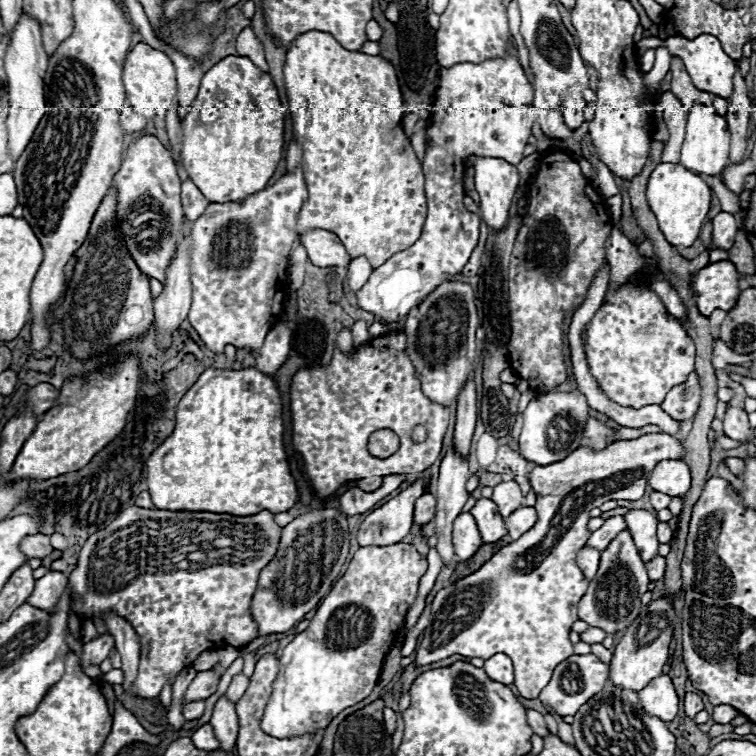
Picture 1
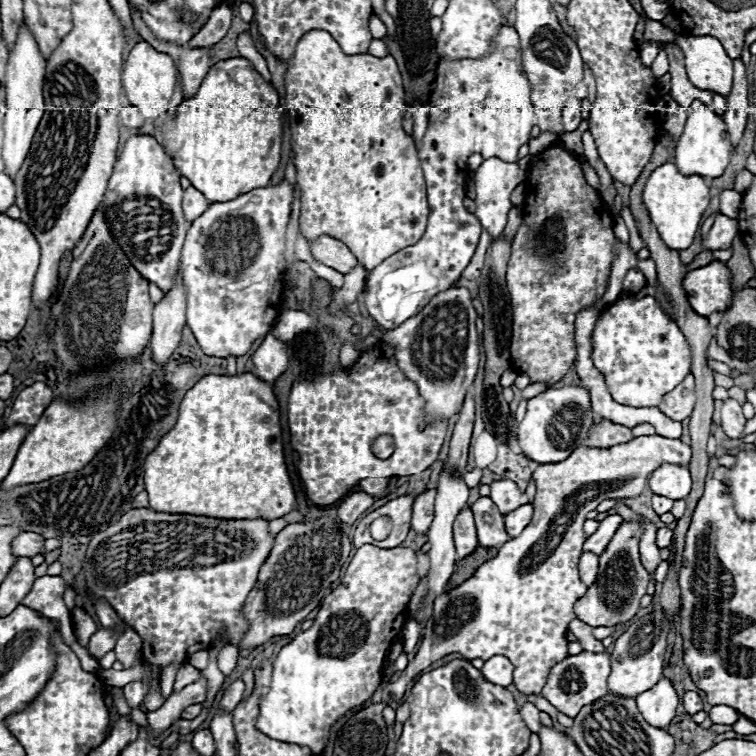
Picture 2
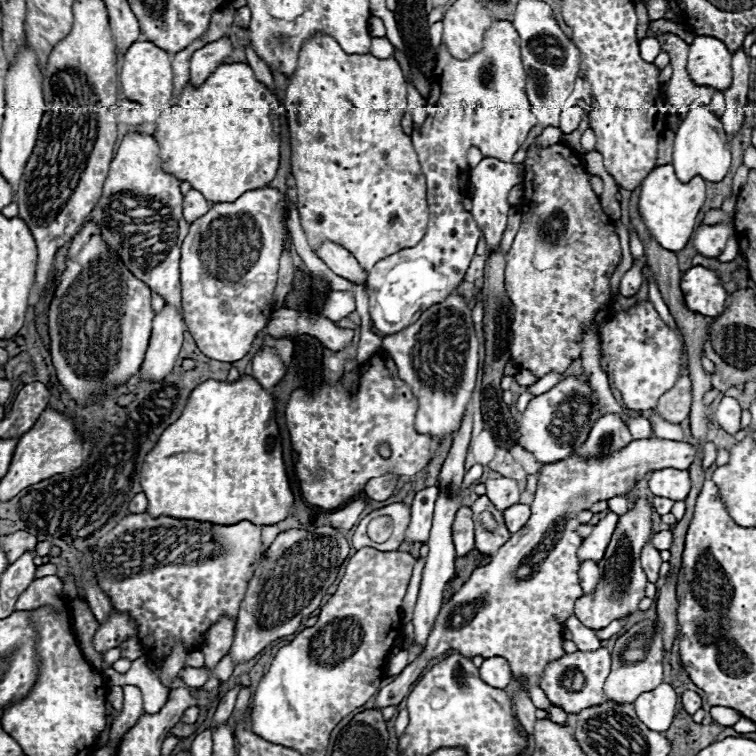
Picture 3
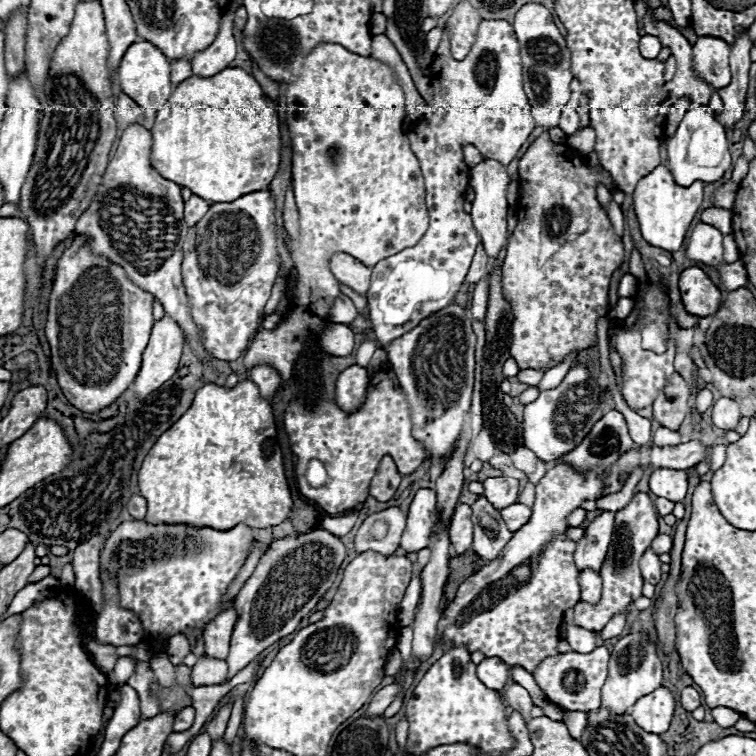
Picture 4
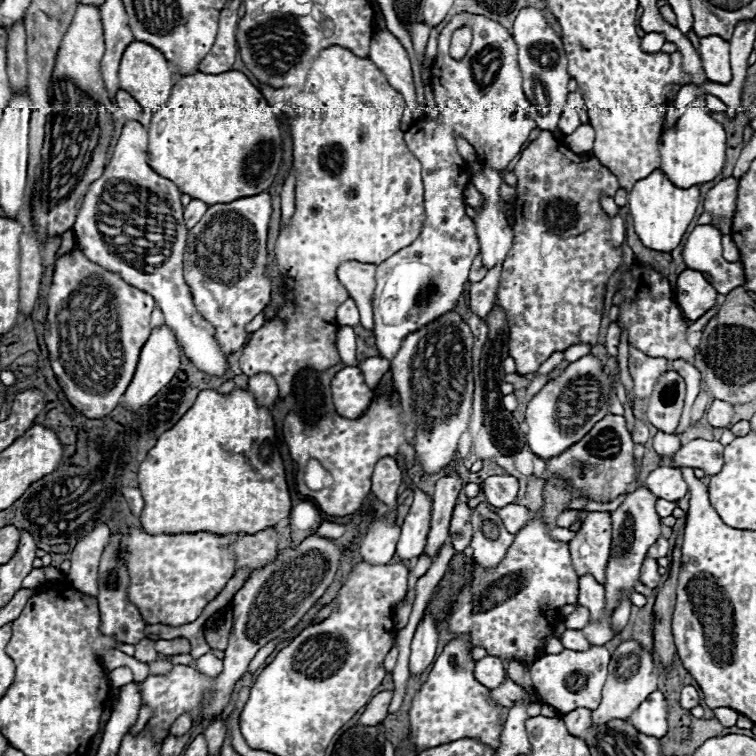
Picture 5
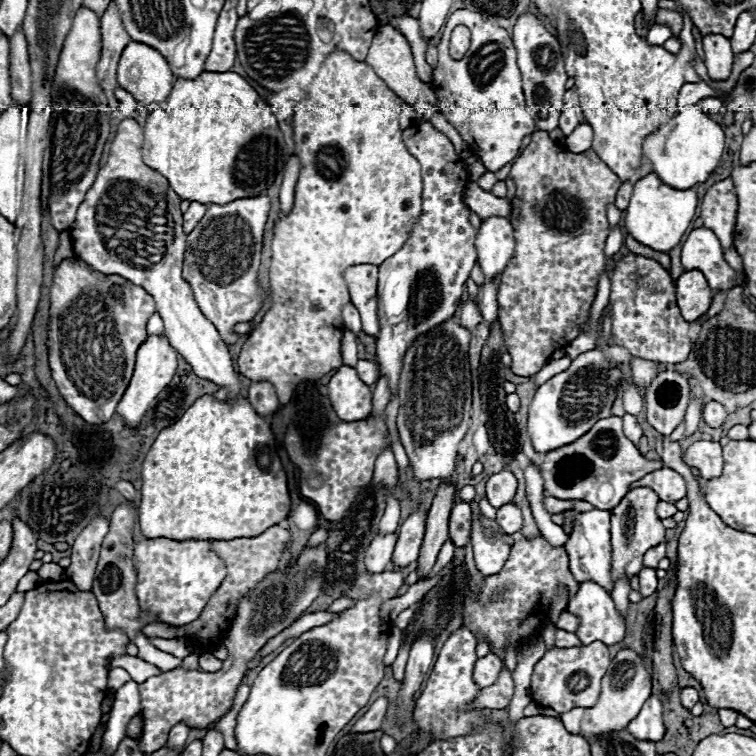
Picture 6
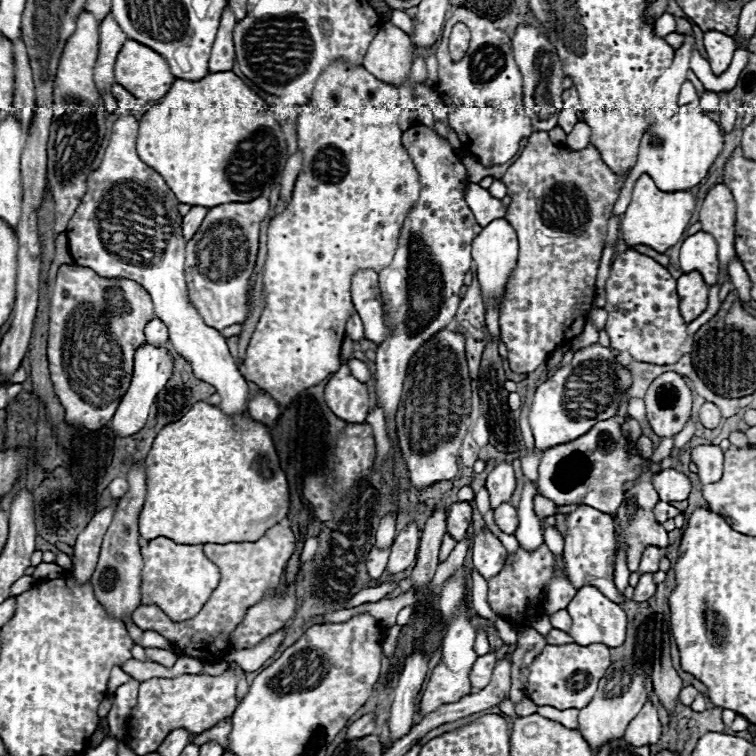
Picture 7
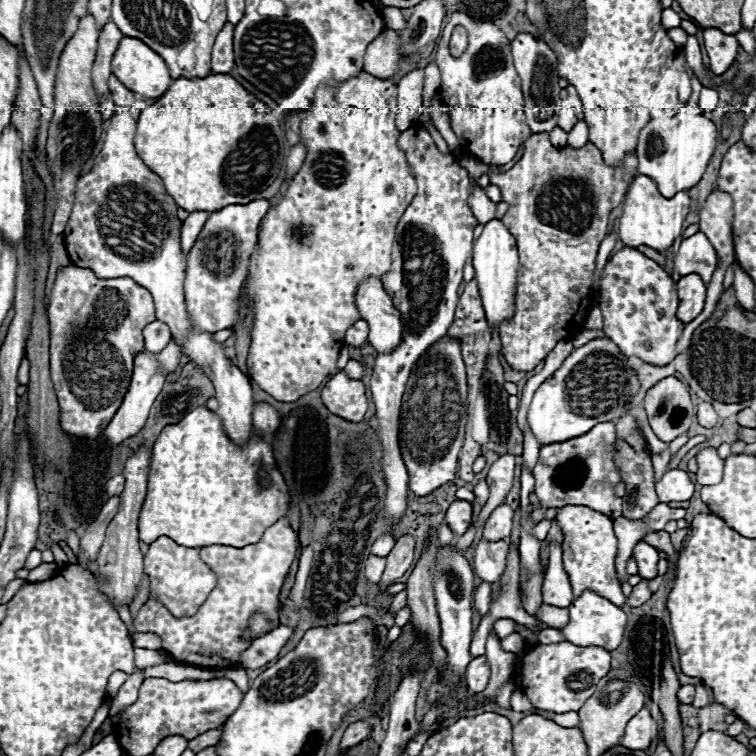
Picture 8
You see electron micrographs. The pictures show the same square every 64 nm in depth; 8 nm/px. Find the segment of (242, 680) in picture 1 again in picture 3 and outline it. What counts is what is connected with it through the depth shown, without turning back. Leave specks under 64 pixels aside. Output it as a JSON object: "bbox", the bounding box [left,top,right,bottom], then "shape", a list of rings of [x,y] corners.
{"bbox":[212,684,242,728],"shape":[[[242,684],[230,688],[230,690],[224,694],[224,698],[220,700],[220,704],[218,704],[218,708],[216,708],[216,714],[214,714],[214,720],[212,720],[212,728],[218,726],[218,724],[222,724],[222,722],[226,722],[226,720],[230,718],[232,710],[234,710],[234,704],[236,704],[236,696],[238,696],[240,690],[242,690]]]}

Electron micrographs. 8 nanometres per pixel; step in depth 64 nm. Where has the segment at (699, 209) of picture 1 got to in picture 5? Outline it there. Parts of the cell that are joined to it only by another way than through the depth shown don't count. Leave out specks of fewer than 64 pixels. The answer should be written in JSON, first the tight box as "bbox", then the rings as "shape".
{"bbox":[628,168,700,252],"shape":[[[658,168],[650,176],[634,184],[634,190],[630,192],[628,202],[630,202],[630,214],[634,218],[634,228],[640,240],[652,250],[672,252],[682,242],[686,228],[696,214],[696,208],[700,204],[700,186],[678,188]]]}

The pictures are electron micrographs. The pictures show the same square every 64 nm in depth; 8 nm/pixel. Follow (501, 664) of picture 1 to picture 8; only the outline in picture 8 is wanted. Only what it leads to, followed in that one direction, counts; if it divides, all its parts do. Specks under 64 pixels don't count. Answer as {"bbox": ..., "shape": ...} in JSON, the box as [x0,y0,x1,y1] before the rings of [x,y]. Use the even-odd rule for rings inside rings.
{"bbox":[466,632,524,692],"shape":[[[517,632],[501,640],[501,647],[507,652],[517,653],[524,648],[524,642]],[[478,656],[470,662],[470,666],[466,668],[466,684],[472,692],[482,692],[488,686],[488,678],[490,678],[490,664],[486,656]]]}

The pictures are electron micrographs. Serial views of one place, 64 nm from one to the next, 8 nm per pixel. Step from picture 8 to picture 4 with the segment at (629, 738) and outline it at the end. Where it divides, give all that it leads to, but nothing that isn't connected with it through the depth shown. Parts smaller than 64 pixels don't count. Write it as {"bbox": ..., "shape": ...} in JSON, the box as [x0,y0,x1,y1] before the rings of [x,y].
{"bbox":[632,686,674,734],"shape":[[[660,686],[648,696],[642,696],[634,706],[632,706],[632,716],[634,720],[652,734],[664,734],[670,726],[670,720],[674,716],[674,696],[668,688]]]}

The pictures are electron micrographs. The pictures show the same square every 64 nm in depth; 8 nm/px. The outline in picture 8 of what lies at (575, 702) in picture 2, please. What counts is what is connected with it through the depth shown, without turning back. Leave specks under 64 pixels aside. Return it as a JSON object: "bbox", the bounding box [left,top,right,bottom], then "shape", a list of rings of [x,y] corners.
{"bbox":[520,642,610,712],"shape":[[[570,642],[538,644],[520,660],[520,688],[528,700],[542,710],[572,712],[580,710],[584,700],[596,692],[596,684],[610,670],[610,652],[600,646],[574,646]]]}

